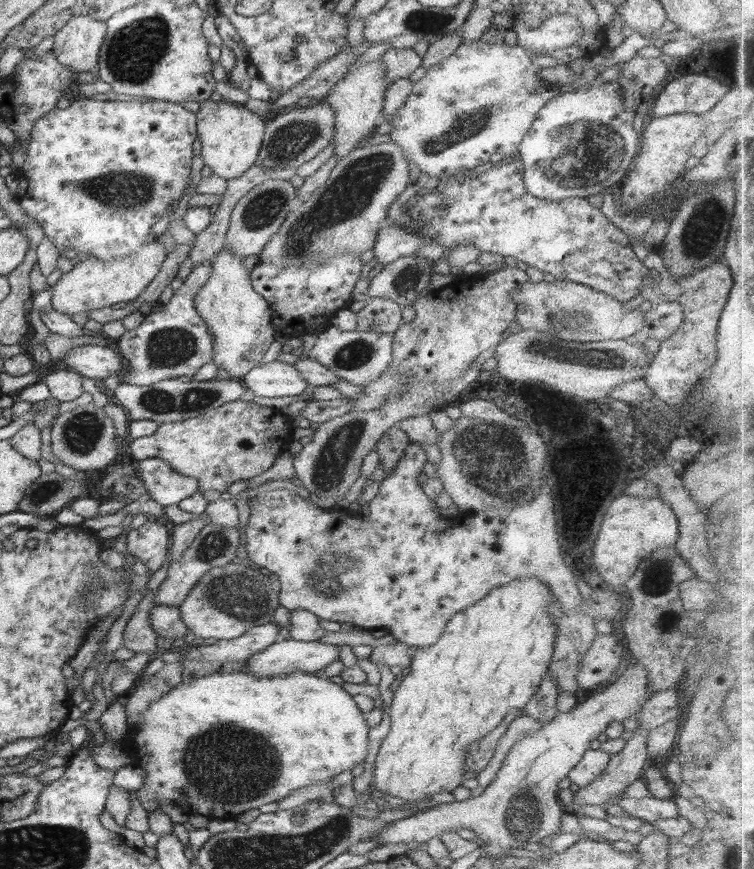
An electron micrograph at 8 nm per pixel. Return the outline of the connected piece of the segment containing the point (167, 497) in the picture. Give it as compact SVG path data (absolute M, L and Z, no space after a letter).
M145 458L135 462L135 466L145 491L162 507L178 505L200 491L198 481L178 474L161 458Z

